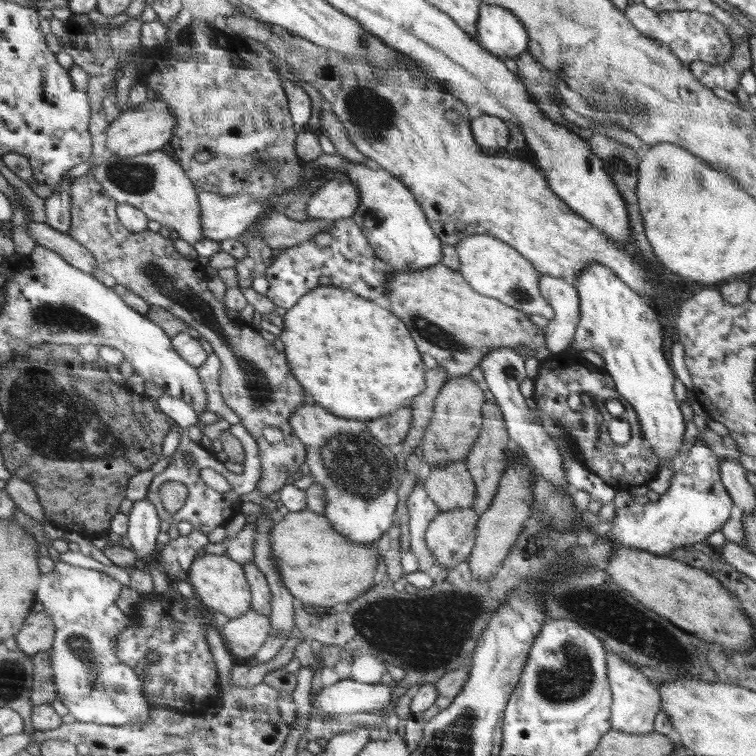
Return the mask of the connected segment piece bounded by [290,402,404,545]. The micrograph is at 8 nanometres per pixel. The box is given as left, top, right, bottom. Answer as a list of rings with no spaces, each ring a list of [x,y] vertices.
[[[307,402],[293,414],[290,424],[294,435],[305,444],[309,476],[326,491],[325,518],[330,526],[363,545],[378,542],[387,530],[394,530],[404,471],[398,470],[398,462],[388,448],[370,434],[368,421],[339,417],[314,402]]]

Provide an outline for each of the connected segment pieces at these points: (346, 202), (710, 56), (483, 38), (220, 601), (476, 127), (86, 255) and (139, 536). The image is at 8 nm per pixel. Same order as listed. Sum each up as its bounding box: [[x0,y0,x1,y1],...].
[[307,176,360,221],[625,4,733,64],[476,4,529,59],[188,553,250,619],[473,113,508,151],[27,222,99,274],[127,498,163,569]]

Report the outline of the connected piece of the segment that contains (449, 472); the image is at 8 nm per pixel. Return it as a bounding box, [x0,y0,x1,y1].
[422,461,476,512]

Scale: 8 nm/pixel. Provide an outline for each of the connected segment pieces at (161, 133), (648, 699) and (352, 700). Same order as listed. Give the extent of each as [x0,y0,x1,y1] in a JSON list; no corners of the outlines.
[[107,98,178,157],[606,650,661,734],[311,676,393,714]]

